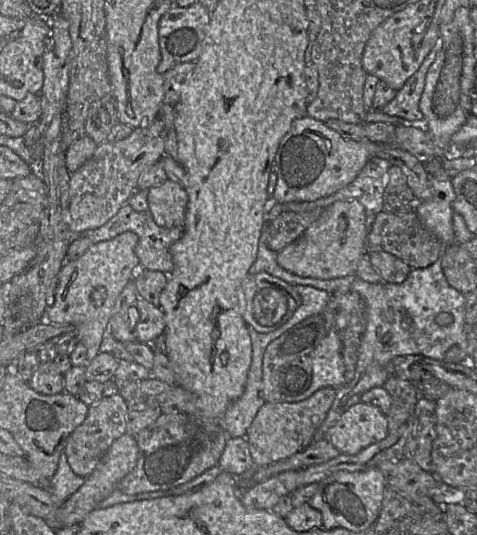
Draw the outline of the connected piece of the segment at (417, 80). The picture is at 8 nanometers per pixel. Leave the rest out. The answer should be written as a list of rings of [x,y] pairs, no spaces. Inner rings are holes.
[[[437,41],[419,69],[397,91],[396,96],[381,110],[368,110],[364,123],[387,122],[393,125],[403,124],[425,129],[425,120],[419,104],[425,87],[426,74],[438,52]]]

